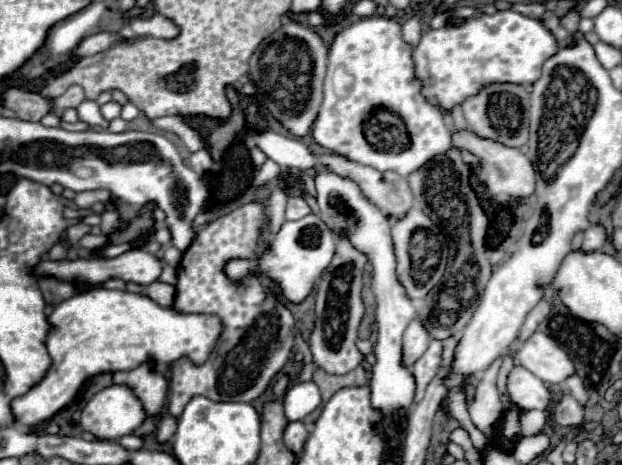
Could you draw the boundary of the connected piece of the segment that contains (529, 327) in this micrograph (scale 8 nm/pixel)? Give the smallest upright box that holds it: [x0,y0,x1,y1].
[519,300,553,342]

